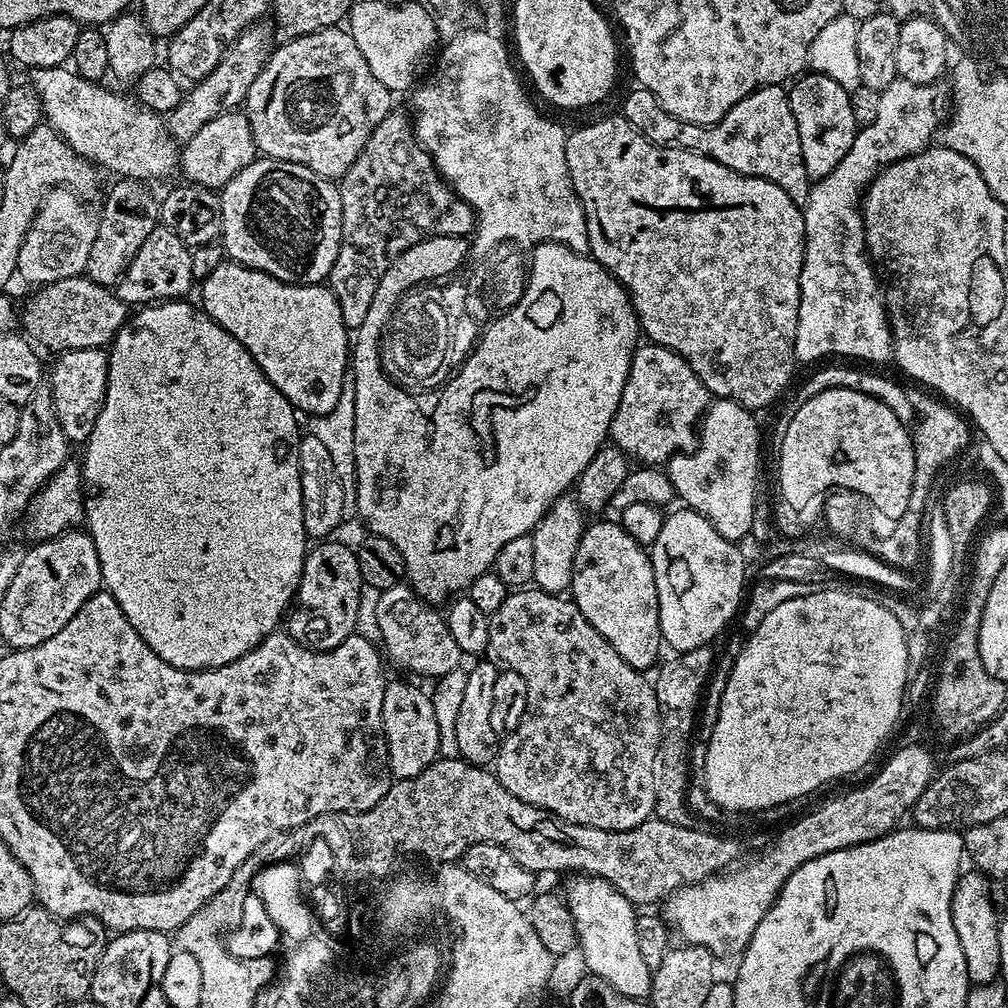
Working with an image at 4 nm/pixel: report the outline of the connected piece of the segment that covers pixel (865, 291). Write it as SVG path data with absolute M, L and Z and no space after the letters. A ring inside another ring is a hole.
M899 78L894 81L885 92L880 93L878 114L874 118L874 122L870 126L860 128L859 131L857 131L854 142L846 154L846 158L842 158L842 162L838 162L838 166L834 166L834 170L830 175L815 181L815 183L809 187L808 203L803 205L802 208L804 214L804 261L802 262L802 274L800 275L800 305L798 306L798 330L796 331L797 361L820 360L823 356L857 356L860 360L884 360L888 356L889 359L890 345L893 343L892 333L890 331L890 317L886 311L886 300L882 295L882 288L880 292L880 284L876 281L876 272L872 269L872 267L874 267L873 261L870 259L864 246L862 189L865 187L869 177L879 172L882 166L892 164L896 160L904 160L908 156L913 156L915 152L922 152L933 143L932 135L934 135L935 132L937 135L938 125L941 123L940 116L936 113L936 90L935 87L927 84L911 84Z

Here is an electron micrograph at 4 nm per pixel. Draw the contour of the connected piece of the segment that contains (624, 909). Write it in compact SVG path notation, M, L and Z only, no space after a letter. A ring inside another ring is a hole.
M580 874L566 891L566 903L576 923L579 955L584 955L587 971L601 976L622 994L644 998L652 991L652 969L642 962L636 933L637 909L611 881L601 876Z

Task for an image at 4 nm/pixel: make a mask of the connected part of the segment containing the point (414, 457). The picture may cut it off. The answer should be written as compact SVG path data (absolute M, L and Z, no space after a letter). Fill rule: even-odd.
M546 241L542 246L531 249L530 256L533 258L532 268L527 269L527 288L519 304L491 321L485 338L474 350L472 360L466 360L463 368L445 383L444 388L412 393L406 398L403 392L397 393L386 382L382 390L354 390L354 458L359 519L368 520L372 527L369 529L374 530L375 535L385 536L389 542L394 542L394 546L398 546L404 559L407 583L421 600L432 606L439 605L439 600L447 601L467 590L474 578L495 565L496 552L502 550L502 546L510 542L512 536L529 535L549 506L579 480L582 470L590 466L592 456L598 454L598 450L605 447L605 441L609 439L612 419L616 417L616 406L622 398L626 377L630 374L632 356L642 340L640 320L635 316L636 308L632 305L627 288L618 286L612 273L602 270L599 262L593 260L591 255L558 246L554 241Z

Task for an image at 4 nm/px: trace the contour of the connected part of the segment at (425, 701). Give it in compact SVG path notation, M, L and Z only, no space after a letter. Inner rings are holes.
M404 680L385 683L382 698L382 722L384 737L388 743L388 766L396 780L409 780L417 776L426 766L430 766L440 756L440 735L438 734L438 718L434 718L434 706L431 695L427 691L415 688Z

